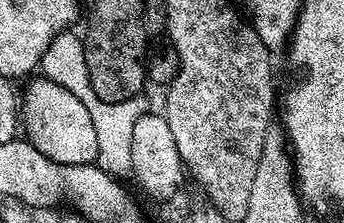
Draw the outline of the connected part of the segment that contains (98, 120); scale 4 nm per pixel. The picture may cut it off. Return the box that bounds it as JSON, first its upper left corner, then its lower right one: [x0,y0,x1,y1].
[41,30,147,176]

